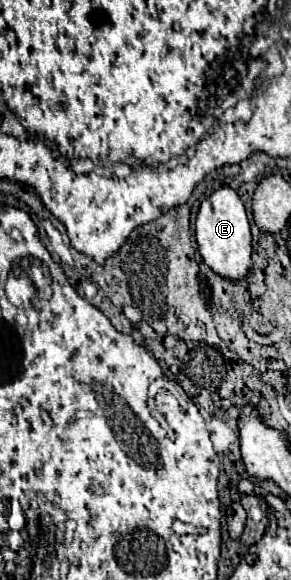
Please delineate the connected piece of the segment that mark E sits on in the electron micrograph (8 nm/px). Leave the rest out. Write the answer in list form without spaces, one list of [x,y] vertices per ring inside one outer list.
[[[223,186],[215,190],[199,208],[197,222],[195,222],[195,234],[199,244],[199,254],[203,262],[221,278],[229,282],[241,282],[245,280],[253,270],[251,260],[251,230],[249,220],[245,214],[245,206],[239,200],[237,192]]]

